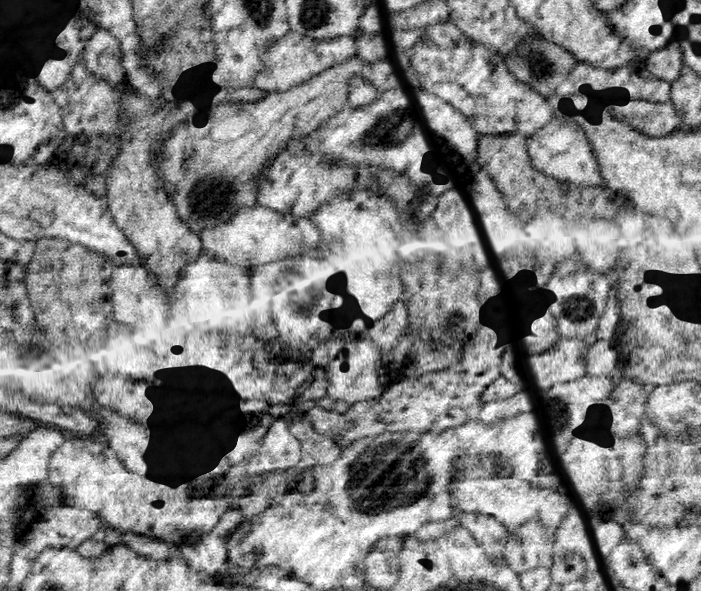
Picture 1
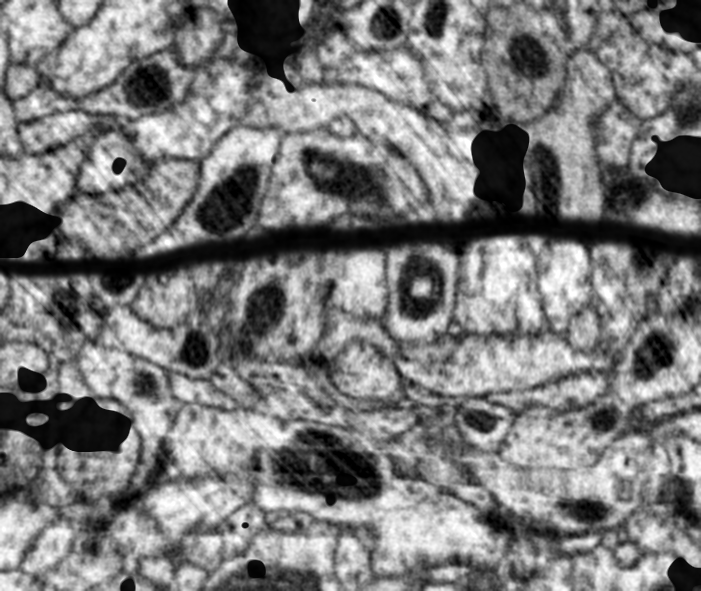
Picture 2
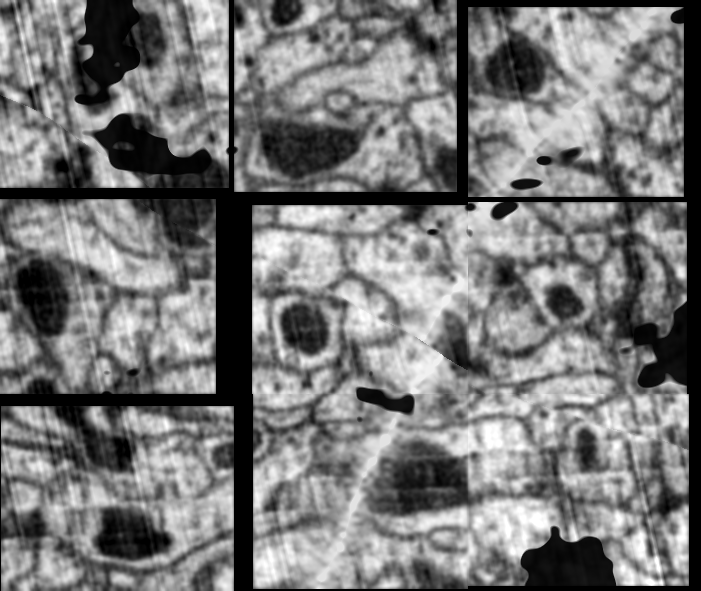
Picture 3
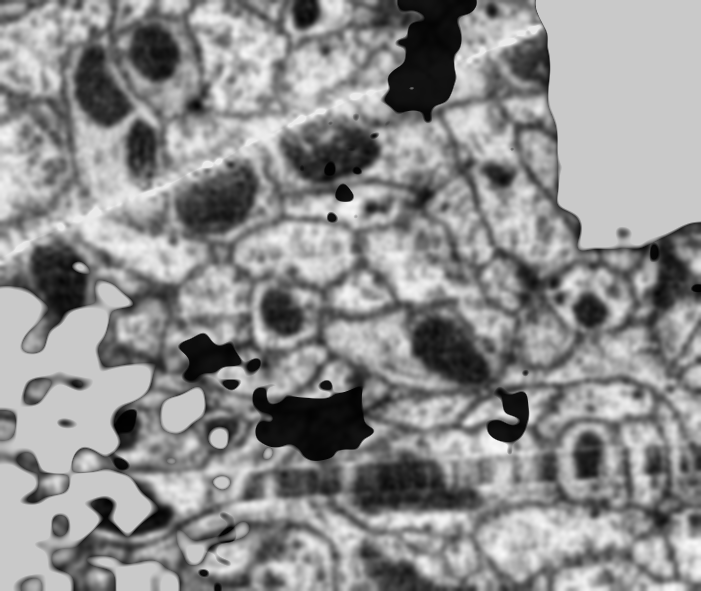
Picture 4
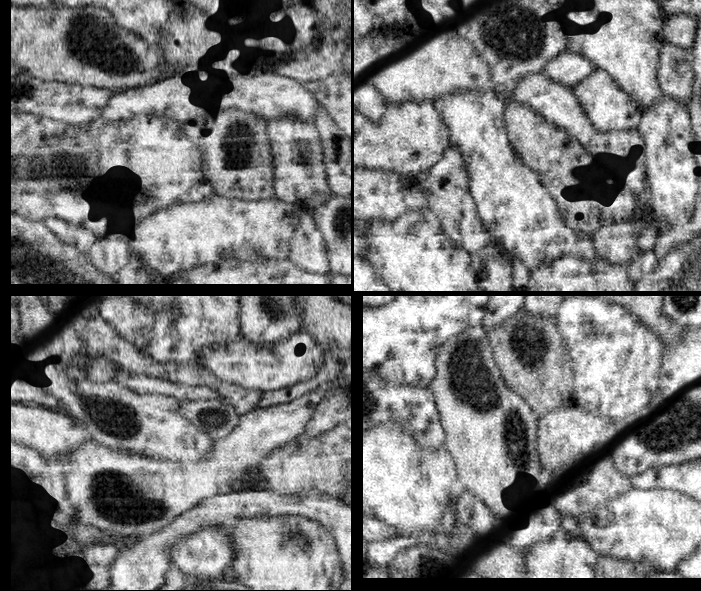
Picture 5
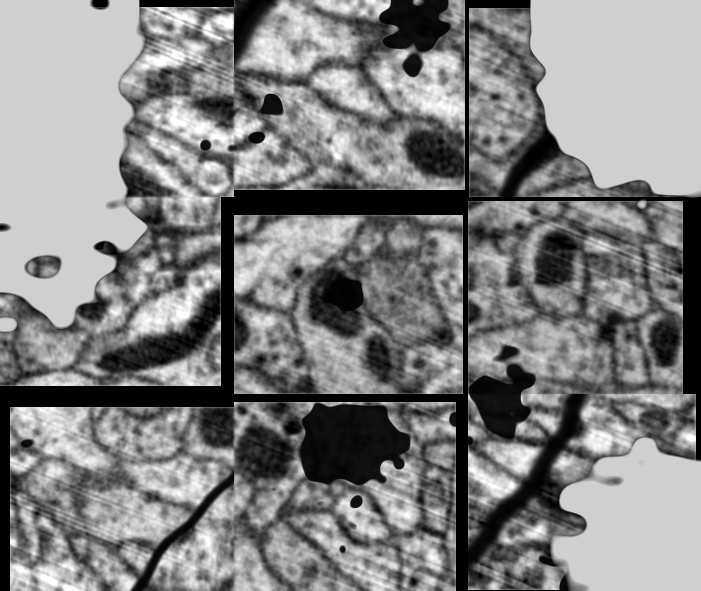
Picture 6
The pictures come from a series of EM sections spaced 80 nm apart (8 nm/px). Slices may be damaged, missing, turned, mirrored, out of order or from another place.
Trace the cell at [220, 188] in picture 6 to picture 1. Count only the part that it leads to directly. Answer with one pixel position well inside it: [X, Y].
[493, 535]

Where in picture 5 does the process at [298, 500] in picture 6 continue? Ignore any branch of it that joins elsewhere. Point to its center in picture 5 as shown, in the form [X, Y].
[570, 68]

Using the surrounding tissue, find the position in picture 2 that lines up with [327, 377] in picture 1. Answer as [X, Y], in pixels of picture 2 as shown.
[390, 374]

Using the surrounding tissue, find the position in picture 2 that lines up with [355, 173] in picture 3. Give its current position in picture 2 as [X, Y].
[326, 218]

